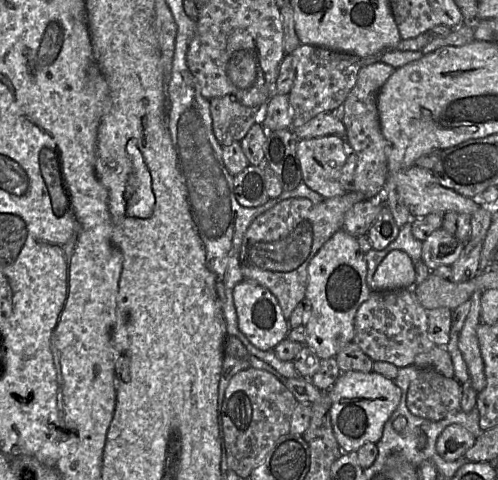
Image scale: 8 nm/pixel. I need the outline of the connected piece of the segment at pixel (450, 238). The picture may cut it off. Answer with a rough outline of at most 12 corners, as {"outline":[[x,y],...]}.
{"outline":[[443,227],[422,243],[431,272],[452,266],[465,243]]}

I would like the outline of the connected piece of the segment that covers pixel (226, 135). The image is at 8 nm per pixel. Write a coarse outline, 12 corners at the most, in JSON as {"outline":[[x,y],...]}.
{"outline":[[230,96],[209,102],[221,146],[240,142],[263,108]]}

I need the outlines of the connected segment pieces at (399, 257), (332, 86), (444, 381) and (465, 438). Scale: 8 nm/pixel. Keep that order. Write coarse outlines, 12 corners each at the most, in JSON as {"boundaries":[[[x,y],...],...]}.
{"boundaries":[[[402,250],[377,267],[373,291],[412,289],[415,266]],[[301,44],[292,128],[340,111],[364,61]],[[421,369],[407,393],[415,416],[439,421],[461,410],[460,382]],[[459,424],[447,426],[437,439],[446,461],[463,458],[474,437]]]}

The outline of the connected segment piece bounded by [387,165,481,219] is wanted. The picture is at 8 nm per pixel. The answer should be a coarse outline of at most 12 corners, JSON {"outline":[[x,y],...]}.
{"outline":[[417,165],[387,179],[412,219],[451,211],[472,215],[478,199],[443,187]]}

